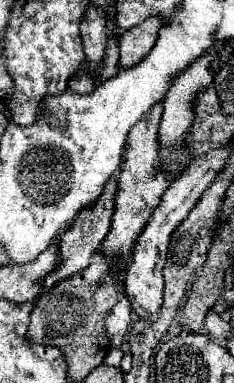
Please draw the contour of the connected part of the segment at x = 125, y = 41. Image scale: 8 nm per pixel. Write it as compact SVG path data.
M151 16L147 18L147 22L141 22L123 32L123 36L119 38L119 54L121 54L119 68L135 66L135 62L139 62L139 58L143 58L147 50L151 50L151 46L155 44L159 26L161 26L161 18Z

